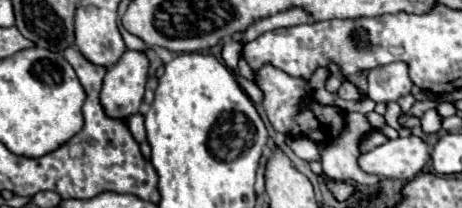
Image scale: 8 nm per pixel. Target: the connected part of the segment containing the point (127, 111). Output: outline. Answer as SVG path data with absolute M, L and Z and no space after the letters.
M126 50L118 64L114 64L102 82L100 102L110 118L126 120L138 114L144 86L148 78L148 58L144 52Z

